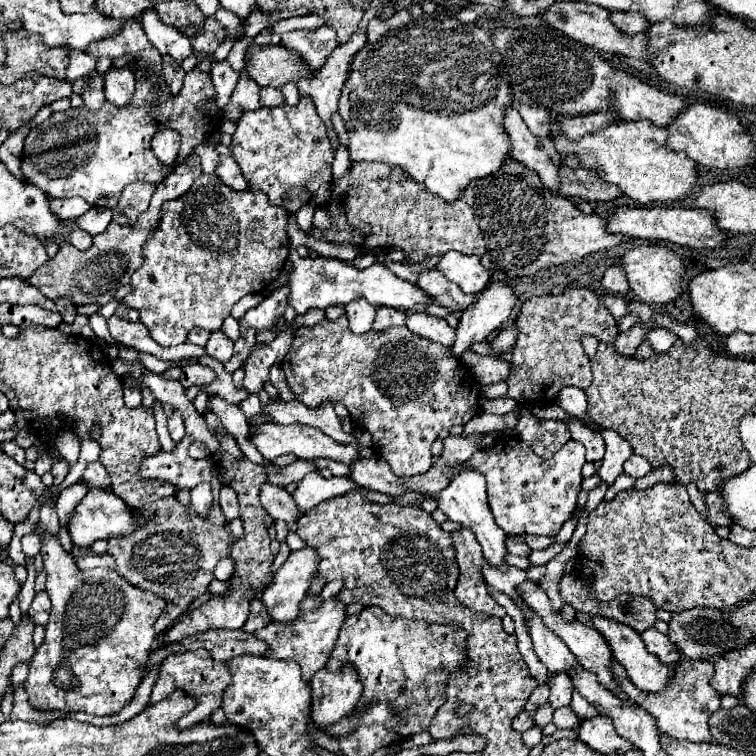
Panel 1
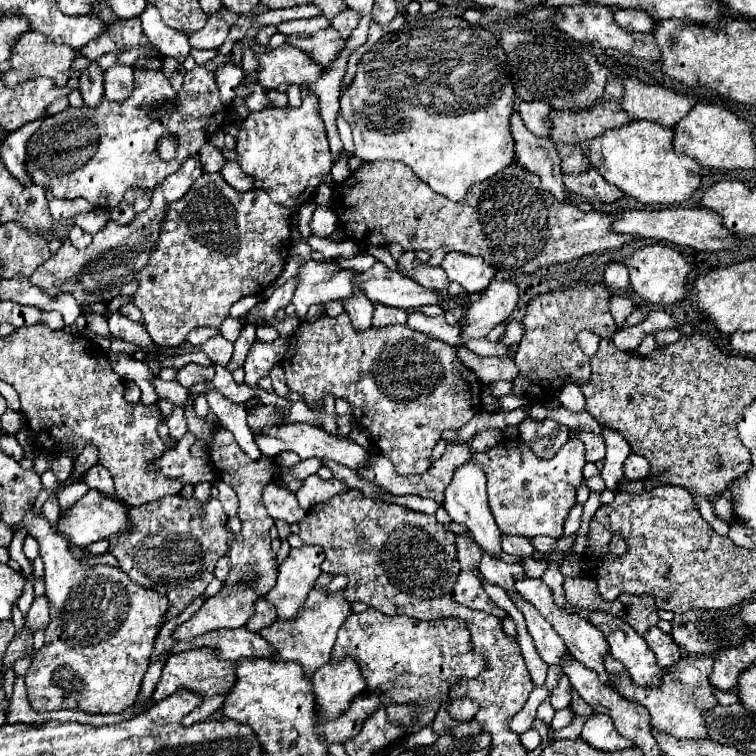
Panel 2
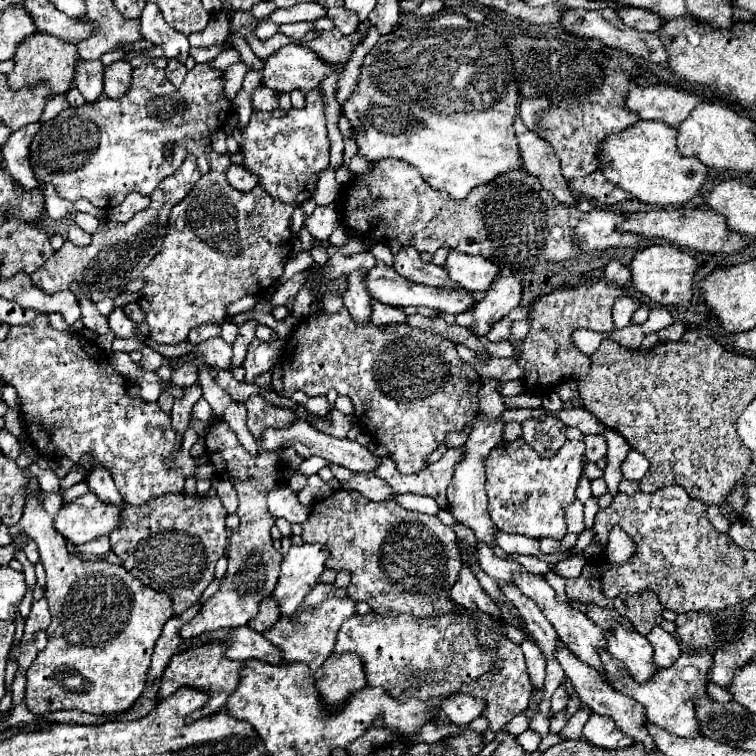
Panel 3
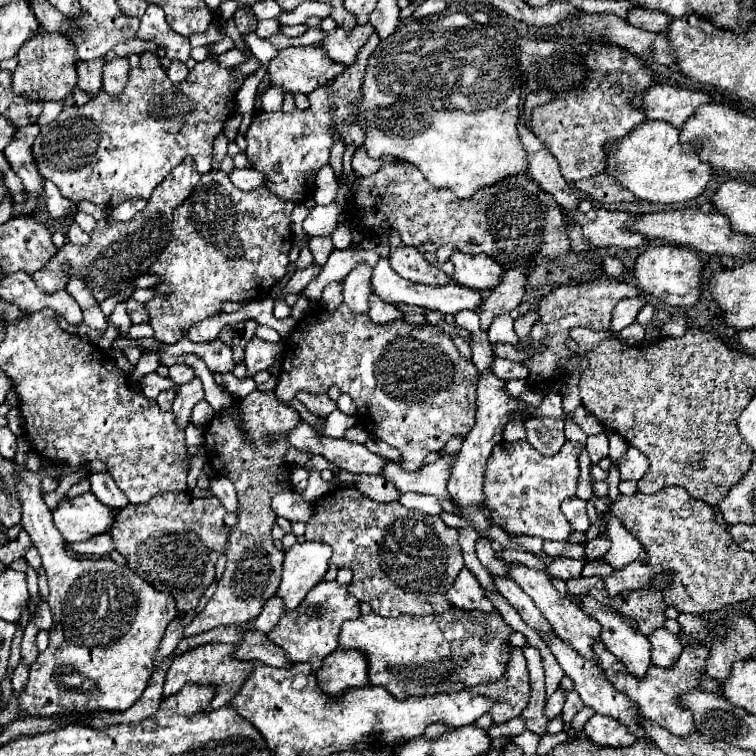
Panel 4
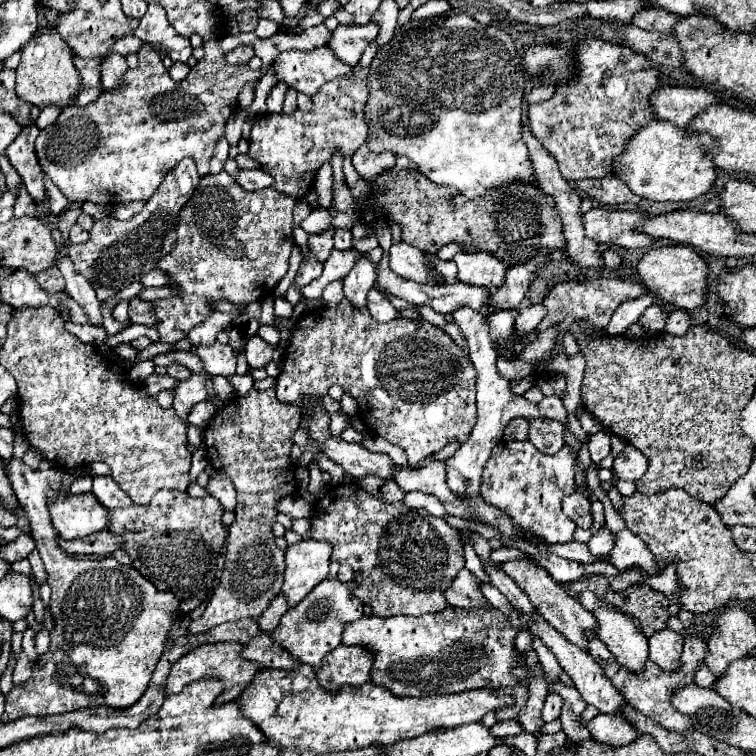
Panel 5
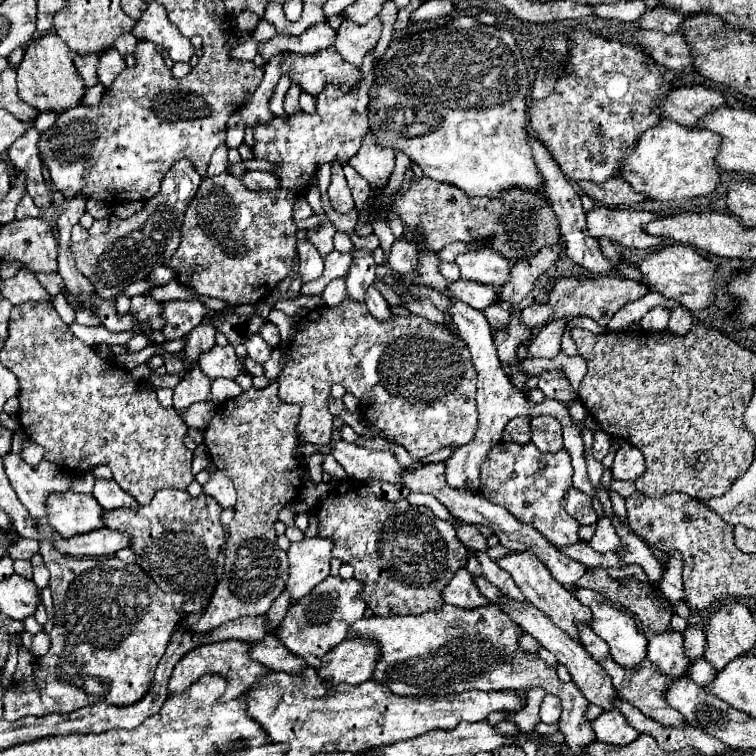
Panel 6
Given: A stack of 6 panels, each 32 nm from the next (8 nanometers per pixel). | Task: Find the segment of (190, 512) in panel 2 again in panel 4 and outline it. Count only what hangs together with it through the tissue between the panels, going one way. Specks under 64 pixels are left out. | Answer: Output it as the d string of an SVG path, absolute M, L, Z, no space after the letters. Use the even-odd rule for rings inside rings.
M164 492L156 494L150 502L142 506L128 504L120 508L120 518L116 516L116 528L112 528L114 548L126 558L126 566L154 588L170 588L176 600L178 614L196 608L204 590L214 582L214 566L228 542L228 528L224 524L224 506L216 496L196 498L188 492Z

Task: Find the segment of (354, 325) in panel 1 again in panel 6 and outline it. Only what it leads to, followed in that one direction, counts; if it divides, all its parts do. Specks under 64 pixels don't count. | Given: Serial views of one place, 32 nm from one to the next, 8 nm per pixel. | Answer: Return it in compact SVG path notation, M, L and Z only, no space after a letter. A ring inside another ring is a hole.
M354 250L354 262L346 276L348 298L362 304L366 288L376 280L376 264L370 250Z

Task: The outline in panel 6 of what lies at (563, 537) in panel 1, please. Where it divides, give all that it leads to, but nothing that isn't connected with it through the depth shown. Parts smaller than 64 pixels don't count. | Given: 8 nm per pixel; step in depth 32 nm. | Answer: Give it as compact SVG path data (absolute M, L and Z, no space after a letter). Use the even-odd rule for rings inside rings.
M572 488L566 496L564 496L566 504L564 504L564 510L574 518L578 520L580 526L590 526L590 524L596 524L596 514L592 510L592 498L588 494L584 494L582 490L576 490Z

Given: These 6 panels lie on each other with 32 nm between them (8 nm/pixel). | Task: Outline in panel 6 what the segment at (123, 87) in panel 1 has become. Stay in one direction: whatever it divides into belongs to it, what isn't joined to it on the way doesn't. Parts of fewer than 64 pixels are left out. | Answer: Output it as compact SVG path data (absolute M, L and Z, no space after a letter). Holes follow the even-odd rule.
M110 48L108 52L104 52L104 56L100 56L100 64L98 64L100 84L102 84L104 88L110 88L124 68L126 68L124 58L122 58L114 48Z

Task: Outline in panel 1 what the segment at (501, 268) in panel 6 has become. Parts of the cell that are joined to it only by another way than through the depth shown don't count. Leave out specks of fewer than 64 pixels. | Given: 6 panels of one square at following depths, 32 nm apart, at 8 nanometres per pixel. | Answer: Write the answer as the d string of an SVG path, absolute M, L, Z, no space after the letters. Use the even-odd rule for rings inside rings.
M454 250L446 252L440 258L436 270L442 272L442 276L448 282L456 282L462 288L462 292L466 292L466 294L478 294L490 282L490 272L486 268L482 268L482 264L476 256L464 256Z

